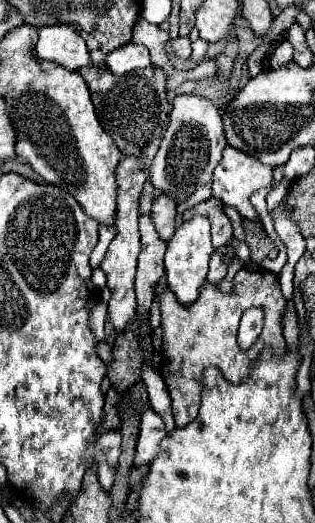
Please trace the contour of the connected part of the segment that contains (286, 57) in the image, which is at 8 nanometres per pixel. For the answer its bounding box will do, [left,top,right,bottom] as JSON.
[269,40,293,70]

